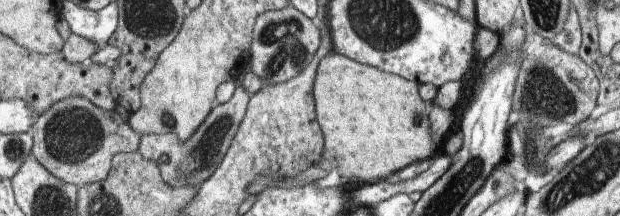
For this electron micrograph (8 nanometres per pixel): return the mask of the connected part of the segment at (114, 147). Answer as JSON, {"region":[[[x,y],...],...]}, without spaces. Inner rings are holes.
{"region":[[[72,95],[55,102],[34,121],[30,130],[33,137],[32,155],[47,171],[65,183],[75,184],[77,187],[89,183],[103,182],[112,166],[112,159],[119,152],[137,152],[142,138],[131,126],[114,110],[105,111],[96,106],[90,99]]]}

